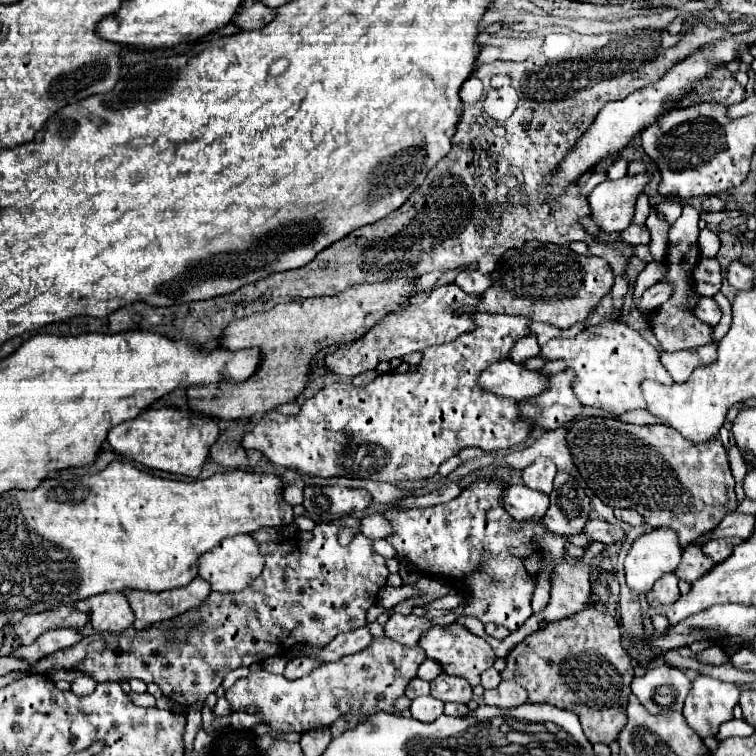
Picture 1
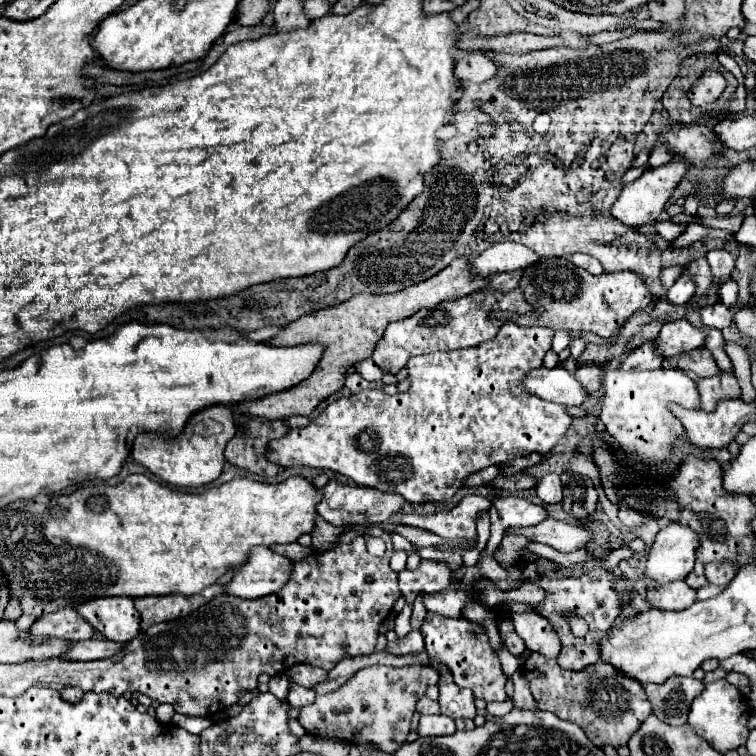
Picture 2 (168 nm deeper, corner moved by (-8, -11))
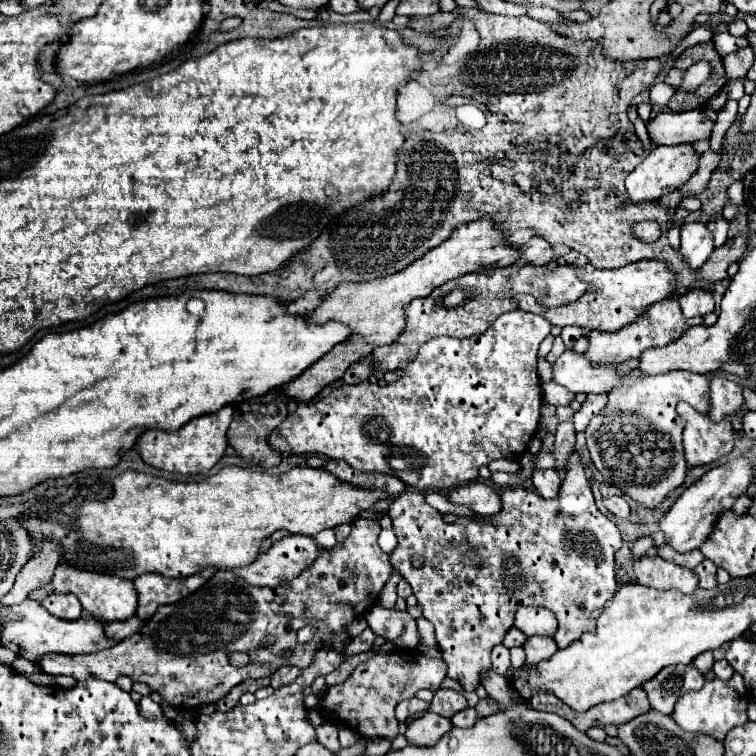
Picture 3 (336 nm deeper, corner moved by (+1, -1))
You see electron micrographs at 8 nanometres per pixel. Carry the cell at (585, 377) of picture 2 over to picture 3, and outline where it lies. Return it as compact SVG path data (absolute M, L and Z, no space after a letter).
M663 300L657 306L651 306L647 312L647 318L639 318L631 326L625 326L617 332L589 332L589 350L585 352L587 358L595 364L609 364L609 362L625 362L629 358L637 358L645 348L651 346L665 346L681 336L683 330L689 326L701 324L701 318L685 318L681 312L681 306L677 300Z

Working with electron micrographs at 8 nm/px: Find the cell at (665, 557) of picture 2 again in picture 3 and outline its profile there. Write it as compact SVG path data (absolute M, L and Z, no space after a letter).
M737 458L725 466L719 466L715 470L709 470L703 478L699 478L695 484L685 488L685 492L679 496L679 500L673 504L673 508L661 518L661 530L669 538L669 546L673 546L677 552L689 552L693 548L699 548L715 528L715 522L719 520L719 514L727 512L735 498L743 494L753 480L753 466L747 458Z

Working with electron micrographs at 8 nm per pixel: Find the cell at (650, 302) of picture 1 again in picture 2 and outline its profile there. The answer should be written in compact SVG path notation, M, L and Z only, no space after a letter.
M688 272L684 276L680 276L666 294L670 304L688 304L692 296L694 296L694 282Z

